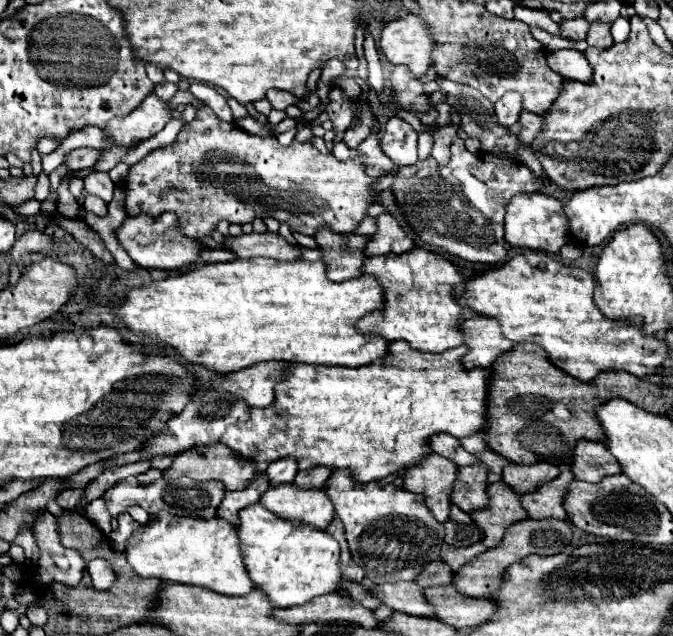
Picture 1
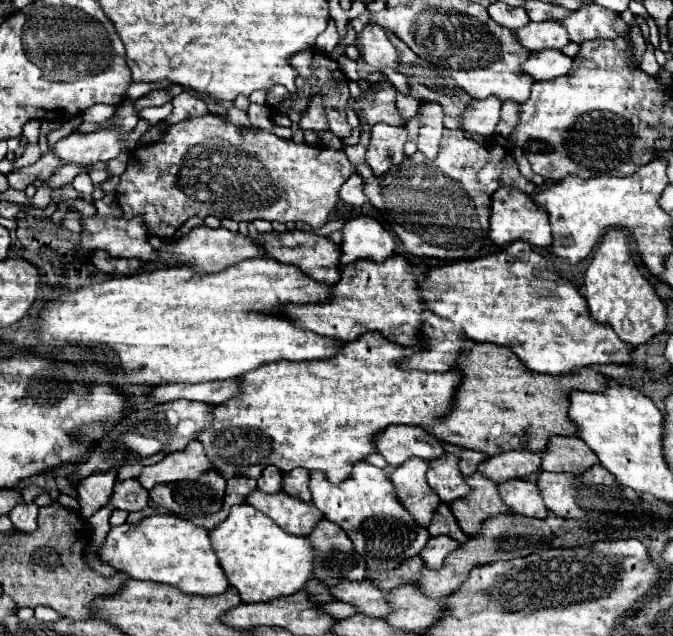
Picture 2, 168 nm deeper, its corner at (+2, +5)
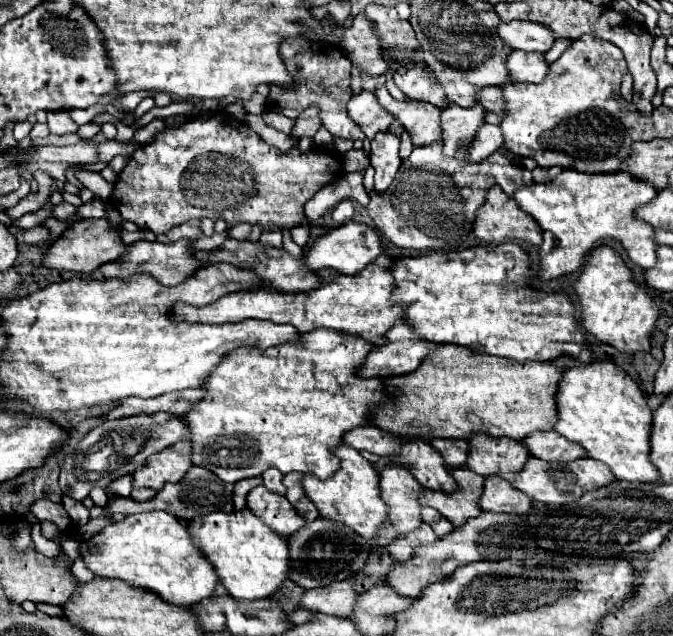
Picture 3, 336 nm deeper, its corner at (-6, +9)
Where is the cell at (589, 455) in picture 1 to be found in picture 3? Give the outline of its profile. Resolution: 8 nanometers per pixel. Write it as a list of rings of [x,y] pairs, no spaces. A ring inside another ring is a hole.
[[[554,430],[528,434],[522,440],[522,444],[528,450],[528,454],[546,462],[572,462],[576,458],[586,456],[586,452],[580,446],[574,446],[574,442],[566,442],[566,438],[554,434]]]

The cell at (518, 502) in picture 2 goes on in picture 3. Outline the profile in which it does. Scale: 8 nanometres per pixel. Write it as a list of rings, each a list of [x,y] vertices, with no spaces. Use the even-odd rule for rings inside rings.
[[[500,476],[484,478],[484,490],[478,504],[482,510],[502,514],[526,514],[532,508],[530,498],[526,498],[526,494],[518,494],[518,490],[514,490],[510,482]]]

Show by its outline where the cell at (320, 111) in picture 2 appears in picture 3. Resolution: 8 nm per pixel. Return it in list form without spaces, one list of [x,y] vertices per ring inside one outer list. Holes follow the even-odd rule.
[[[310,106],[296,118],[292,136],[294,138],[302,138],[302,136],[312,138],[320,126],[322,126],[322,122],[318,122],[318,110],[314,110],[314,106]]]

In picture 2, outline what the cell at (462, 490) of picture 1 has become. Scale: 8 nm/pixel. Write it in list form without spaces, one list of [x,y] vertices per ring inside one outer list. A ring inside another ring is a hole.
[[[446,454],[446,458],[438,458],[438,462],[430,464],[428,482],[442,502],[454,502],[470,492],[466,476],[460,472],[460,460],[454,454]]]

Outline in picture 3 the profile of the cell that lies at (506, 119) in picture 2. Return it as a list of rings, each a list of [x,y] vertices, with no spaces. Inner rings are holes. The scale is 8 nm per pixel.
[[[484,88],[482,92],[476,94],[476,104],[490,108],[486,110],[486,122],[488,124],[500,124],[504,116],[504,100],[500,88]]]

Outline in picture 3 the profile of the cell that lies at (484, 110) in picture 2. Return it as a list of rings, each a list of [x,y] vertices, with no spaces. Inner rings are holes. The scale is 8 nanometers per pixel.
[[[448,106],[442,110],[440,128],[442,128],[442,152],[446,156],[456,154],[458,144],[466,144],[468,138],[474,136],[476,128],[484,124],[484,108],[470,106]]]

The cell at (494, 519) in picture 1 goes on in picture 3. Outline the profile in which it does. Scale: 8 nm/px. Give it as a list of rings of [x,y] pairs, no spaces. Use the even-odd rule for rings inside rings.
[[[452,468],[450,474],[456,480],[458,488],[454,492],[422,490],[420,504],[438,510],[454,526],[462,526],[462,522],[482,512],[478,510],[478,494],[482,492],[482,476],[474,474],[468,468]]]

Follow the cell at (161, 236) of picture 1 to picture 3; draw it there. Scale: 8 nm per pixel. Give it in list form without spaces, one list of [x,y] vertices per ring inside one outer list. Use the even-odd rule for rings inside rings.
[[[78,220],[70,228],[66,228],[60,238],[56,238],[46,250],[44,250],[44,268],[50,270],[66,270],[66,272],[82,272],[92,274],[96,268],[100,268],[106,262],[114,262],[122,256],[122,250],[126,246],[120,242],[118,232],[108,226],[108,222],[102,220]]]

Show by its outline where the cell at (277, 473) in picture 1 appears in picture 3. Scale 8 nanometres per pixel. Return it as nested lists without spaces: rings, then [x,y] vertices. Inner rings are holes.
[[[268,468],[268,470],[262,474],[262,478],[264,478],[264,486],[266,486],[270,492],[280,494],[280,496],[286,494],[286,488],[284,488],[284,484],[282,484],[282,474],[280,474],[276,468]]]

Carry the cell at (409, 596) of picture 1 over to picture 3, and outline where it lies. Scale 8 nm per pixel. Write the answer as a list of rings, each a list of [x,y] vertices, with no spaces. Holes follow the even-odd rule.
[[[332,582],[330,586],[306,590],[300,598],[298,608],[322,612],[328,616],[350,618],[356,598],[358,598],[358,592],[354,592],[350,582]]]

